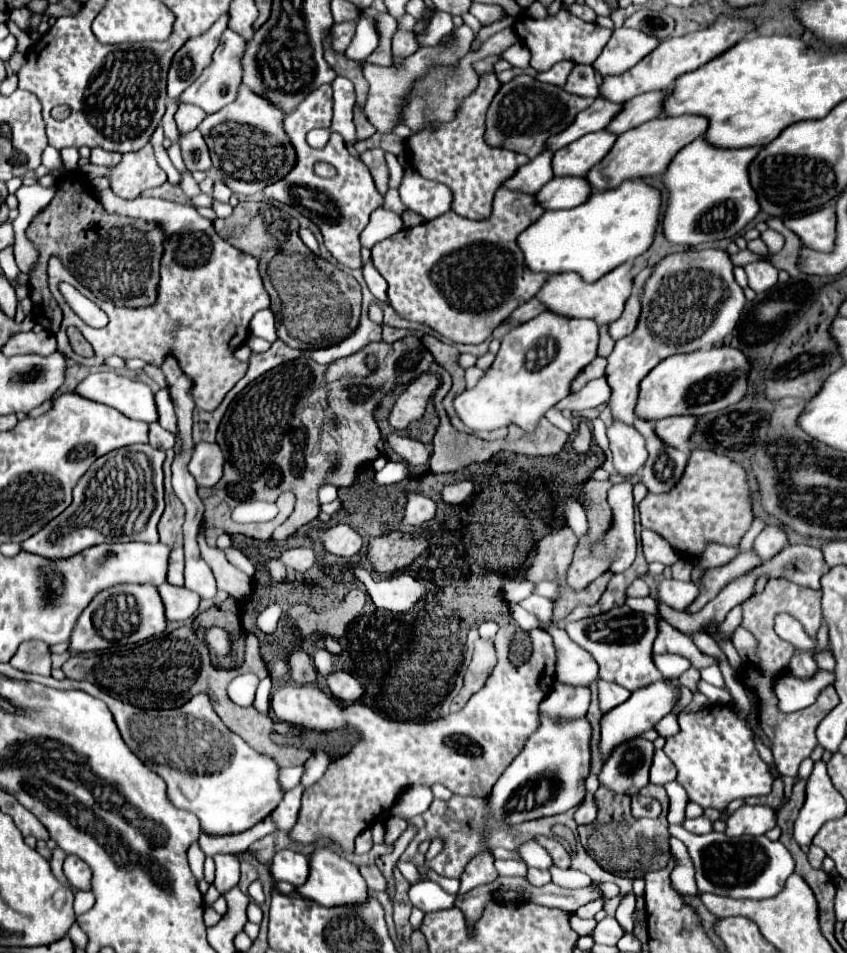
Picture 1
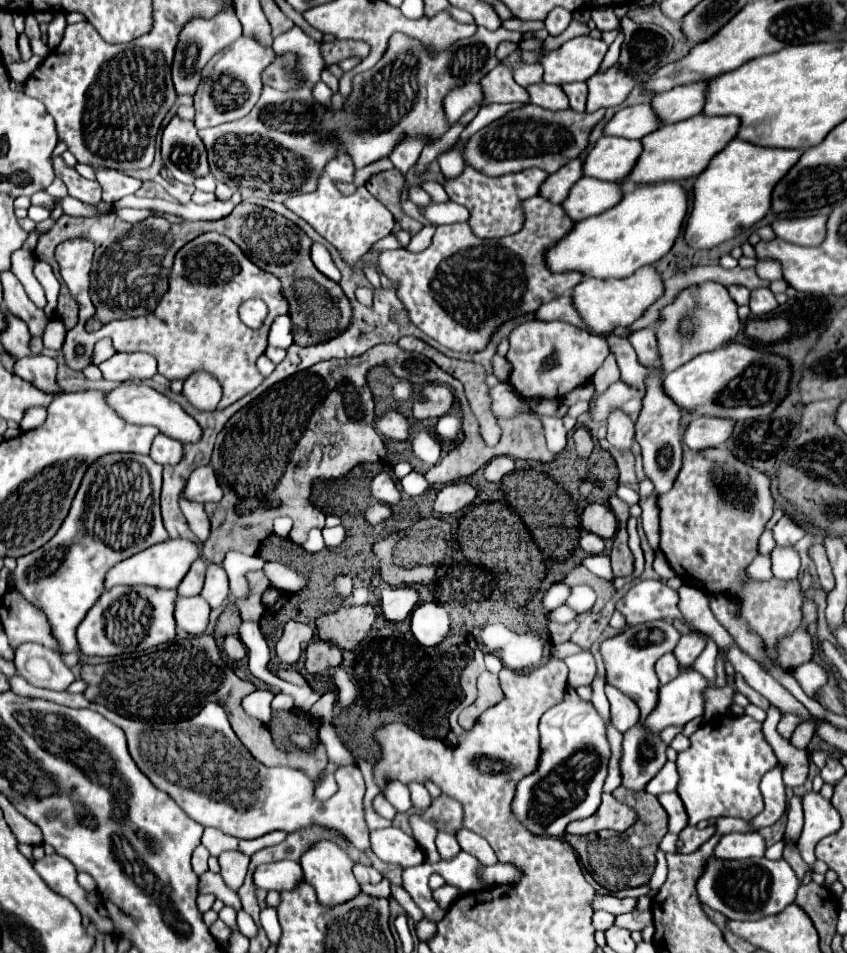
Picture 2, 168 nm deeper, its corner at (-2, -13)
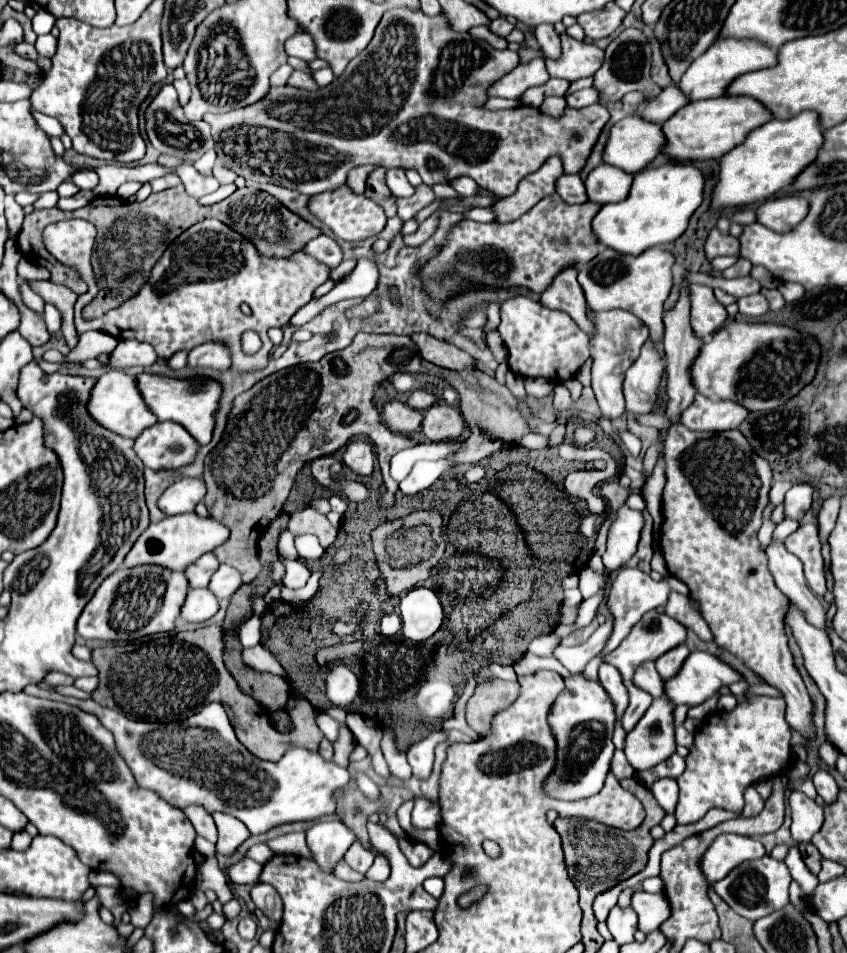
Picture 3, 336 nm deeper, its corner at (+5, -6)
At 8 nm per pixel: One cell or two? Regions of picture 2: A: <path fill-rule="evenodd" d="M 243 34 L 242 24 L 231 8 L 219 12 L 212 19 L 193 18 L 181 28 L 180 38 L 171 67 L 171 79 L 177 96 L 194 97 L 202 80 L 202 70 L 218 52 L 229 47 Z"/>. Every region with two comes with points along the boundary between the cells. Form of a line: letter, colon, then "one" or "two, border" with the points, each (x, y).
A: one

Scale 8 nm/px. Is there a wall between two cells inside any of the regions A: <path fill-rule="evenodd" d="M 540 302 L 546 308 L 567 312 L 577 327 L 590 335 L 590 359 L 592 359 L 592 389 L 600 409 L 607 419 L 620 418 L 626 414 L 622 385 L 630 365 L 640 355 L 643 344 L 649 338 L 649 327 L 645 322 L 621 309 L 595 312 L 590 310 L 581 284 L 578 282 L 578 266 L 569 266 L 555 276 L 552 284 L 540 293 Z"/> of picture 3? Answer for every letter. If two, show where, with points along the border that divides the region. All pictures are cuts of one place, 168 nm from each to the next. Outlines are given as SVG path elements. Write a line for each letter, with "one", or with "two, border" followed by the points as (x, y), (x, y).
A: two, border (587, 306), (585, 308), (586, 316), (592, 323), (590, 334)

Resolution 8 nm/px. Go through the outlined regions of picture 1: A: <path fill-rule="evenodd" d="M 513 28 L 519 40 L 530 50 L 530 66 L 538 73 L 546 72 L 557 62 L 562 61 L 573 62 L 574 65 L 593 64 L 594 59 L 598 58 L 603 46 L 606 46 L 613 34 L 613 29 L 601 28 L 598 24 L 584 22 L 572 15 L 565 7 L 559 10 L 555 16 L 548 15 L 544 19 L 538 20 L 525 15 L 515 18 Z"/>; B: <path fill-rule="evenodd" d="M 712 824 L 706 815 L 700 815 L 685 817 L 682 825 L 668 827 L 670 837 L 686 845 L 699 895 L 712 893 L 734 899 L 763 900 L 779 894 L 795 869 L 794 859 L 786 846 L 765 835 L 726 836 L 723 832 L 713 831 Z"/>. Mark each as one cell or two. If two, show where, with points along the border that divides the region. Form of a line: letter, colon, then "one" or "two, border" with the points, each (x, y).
A: one
B: two, border (680, 825), (692, 833), (712, 831)

